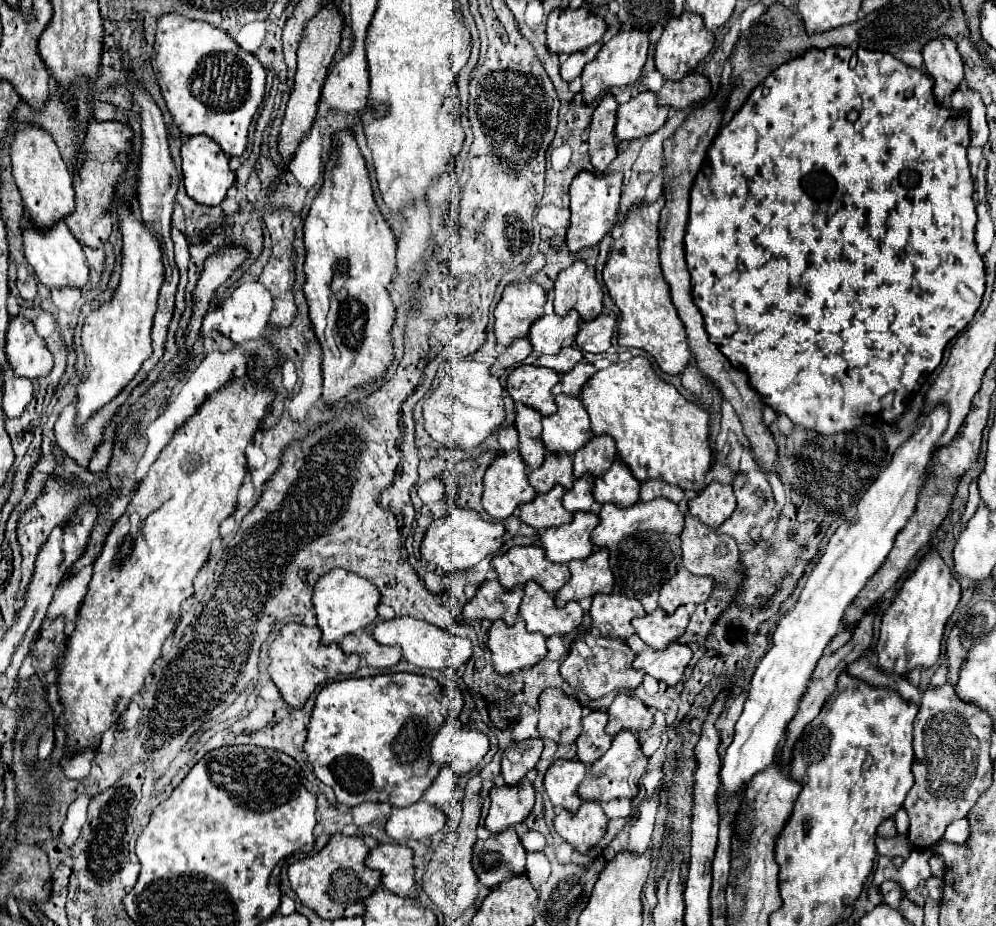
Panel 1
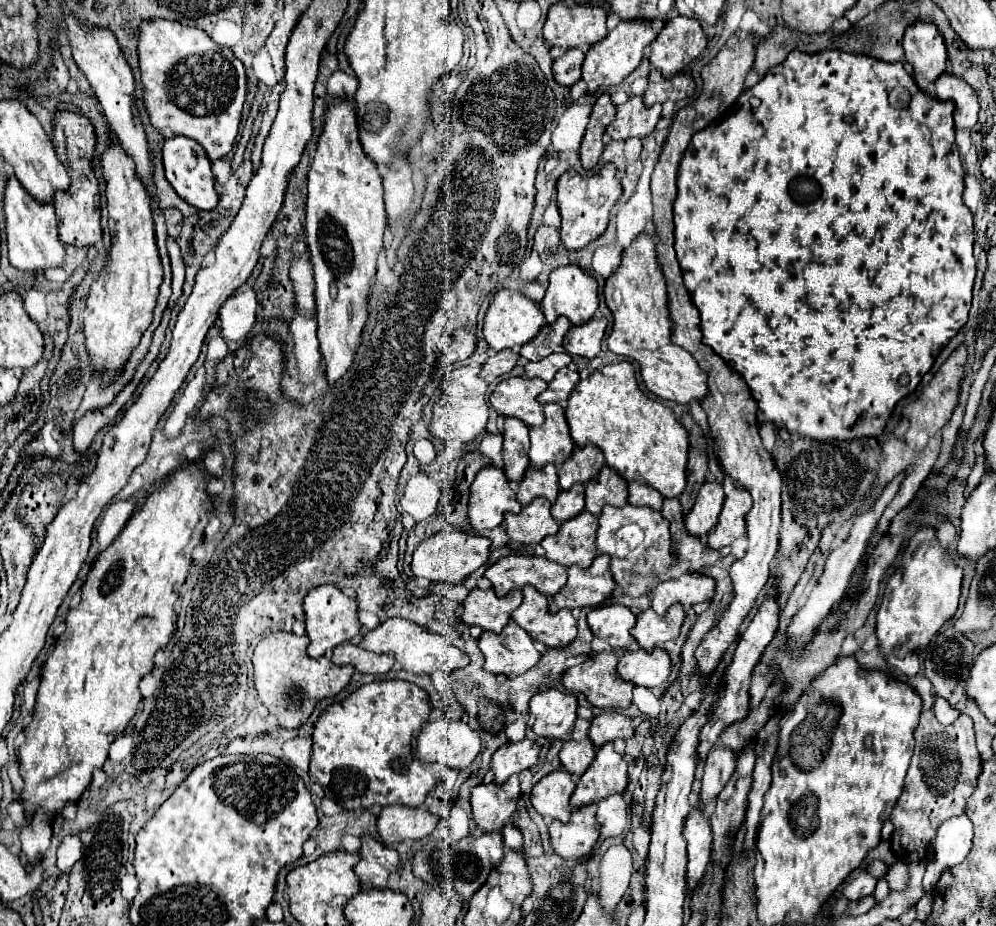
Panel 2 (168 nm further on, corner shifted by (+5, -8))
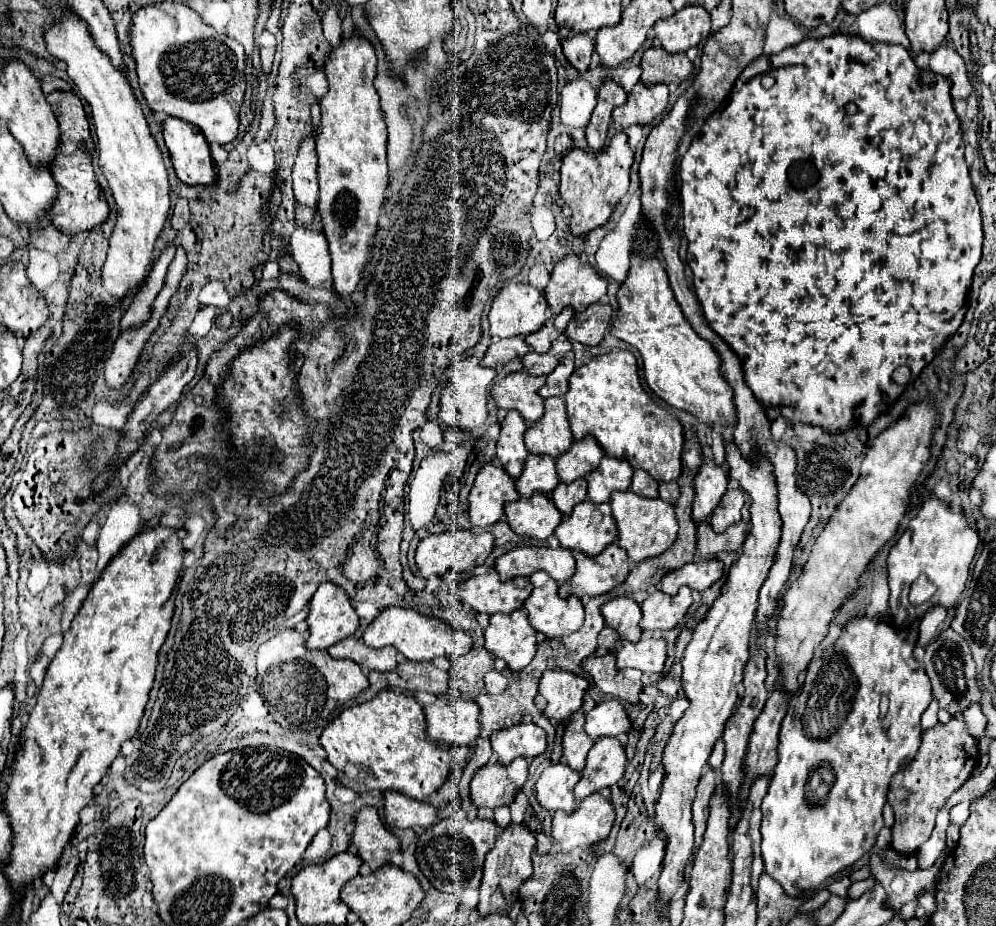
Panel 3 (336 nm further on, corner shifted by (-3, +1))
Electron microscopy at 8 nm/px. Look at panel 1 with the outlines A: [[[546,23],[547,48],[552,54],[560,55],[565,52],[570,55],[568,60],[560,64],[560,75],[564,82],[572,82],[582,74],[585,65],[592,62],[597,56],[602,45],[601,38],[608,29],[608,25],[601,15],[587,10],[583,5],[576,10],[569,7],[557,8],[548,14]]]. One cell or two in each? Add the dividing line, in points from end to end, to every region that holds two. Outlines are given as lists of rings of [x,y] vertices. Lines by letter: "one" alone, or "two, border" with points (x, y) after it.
A: two, border (599, 42), (597, 41), (583, 49), (579, 49), (570, 55)

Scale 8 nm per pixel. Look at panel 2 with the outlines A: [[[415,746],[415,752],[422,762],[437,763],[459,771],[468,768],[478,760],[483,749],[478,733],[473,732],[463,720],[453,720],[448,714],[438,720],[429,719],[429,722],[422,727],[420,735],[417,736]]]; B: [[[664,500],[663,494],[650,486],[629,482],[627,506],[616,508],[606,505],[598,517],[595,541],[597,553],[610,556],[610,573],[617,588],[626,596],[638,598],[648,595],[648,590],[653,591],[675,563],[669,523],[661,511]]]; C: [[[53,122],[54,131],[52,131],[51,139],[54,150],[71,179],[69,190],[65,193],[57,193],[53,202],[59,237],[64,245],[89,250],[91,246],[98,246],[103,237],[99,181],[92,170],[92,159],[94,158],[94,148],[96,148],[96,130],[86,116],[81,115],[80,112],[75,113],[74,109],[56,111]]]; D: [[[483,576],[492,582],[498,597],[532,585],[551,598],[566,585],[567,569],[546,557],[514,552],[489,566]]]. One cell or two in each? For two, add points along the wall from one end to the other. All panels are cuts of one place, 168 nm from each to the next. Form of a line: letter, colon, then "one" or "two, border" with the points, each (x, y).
A: one
B: two, border (628, 503), (631, 505), (649, 505), (660, 510)
C: one
D: one

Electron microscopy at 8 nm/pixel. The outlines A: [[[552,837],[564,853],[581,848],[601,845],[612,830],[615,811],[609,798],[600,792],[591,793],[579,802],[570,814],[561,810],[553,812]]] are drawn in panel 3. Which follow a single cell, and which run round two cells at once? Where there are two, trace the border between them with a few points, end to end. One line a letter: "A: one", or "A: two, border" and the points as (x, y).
A: one

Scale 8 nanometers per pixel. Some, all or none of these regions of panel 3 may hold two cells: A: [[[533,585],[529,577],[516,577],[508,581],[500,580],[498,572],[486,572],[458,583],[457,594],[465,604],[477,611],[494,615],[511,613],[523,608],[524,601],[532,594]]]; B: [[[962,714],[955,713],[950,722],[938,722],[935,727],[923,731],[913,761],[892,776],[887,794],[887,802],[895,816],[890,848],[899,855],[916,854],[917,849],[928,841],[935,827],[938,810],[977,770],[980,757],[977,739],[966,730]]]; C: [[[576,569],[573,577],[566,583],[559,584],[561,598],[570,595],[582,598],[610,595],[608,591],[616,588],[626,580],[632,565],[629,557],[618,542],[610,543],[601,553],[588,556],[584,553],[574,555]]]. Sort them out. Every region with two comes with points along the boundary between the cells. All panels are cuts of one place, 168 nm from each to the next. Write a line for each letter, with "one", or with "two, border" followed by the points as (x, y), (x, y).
A: one
B: one
C: one

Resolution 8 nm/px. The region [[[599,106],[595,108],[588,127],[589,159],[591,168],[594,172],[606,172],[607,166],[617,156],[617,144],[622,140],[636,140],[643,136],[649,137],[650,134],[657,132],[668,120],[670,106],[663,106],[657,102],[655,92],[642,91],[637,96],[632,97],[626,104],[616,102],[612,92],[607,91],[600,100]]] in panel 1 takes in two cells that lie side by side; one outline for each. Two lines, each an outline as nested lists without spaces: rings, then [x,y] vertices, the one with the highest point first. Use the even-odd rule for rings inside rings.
[[[607,91],[595,108],[588,127],[589,159],[594,172],[606,172],[607,166],[617,156],[614,126],[618,103],[612,92]]]
[[[649,91],[639,92],[626,104],[618,105],[614,126],[616,141],[649,137],[668,120],[669,108],[658,104],[657,94]]]

